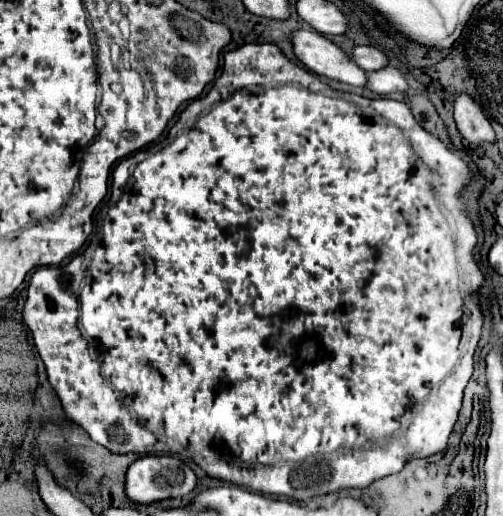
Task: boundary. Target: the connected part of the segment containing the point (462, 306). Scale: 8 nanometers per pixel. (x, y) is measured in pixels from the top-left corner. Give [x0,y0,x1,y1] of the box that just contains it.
[22,44,483,500]

